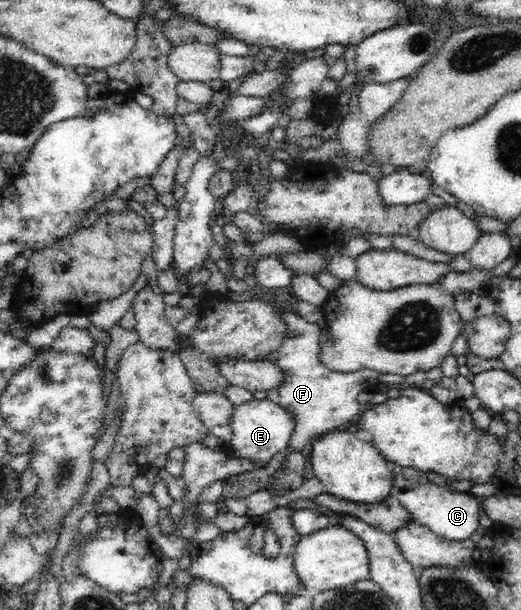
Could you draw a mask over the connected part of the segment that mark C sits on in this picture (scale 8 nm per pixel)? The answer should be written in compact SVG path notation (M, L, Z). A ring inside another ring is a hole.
M391 465L393 487L390 496L401 502L411 513L412 519L426 525L437 537L451 541L469 540L479 526L479 505L471 494L458 495L448 487L441 487L429 481L426 472L415 468Z

